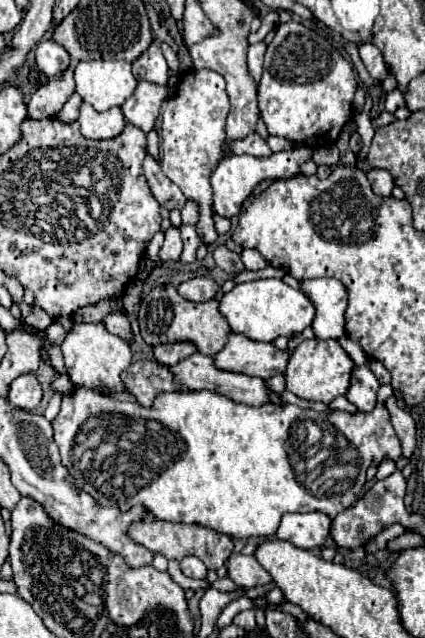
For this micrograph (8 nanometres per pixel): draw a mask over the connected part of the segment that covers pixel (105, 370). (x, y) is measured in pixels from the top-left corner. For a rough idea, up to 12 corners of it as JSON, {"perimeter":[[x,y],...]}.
{"perimeter":[[74,322],[60,350],[74,386],[124,390],[130,346],[104,322]]}

